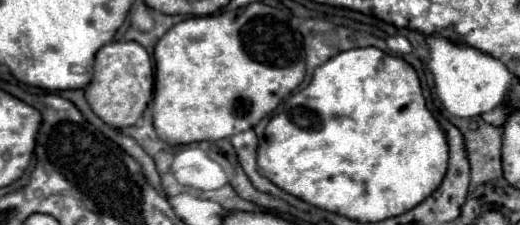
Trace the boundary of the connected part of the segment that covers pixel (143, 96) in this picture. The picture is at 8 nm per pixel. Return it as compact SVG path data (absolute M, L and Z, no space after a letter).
M109 42L95 54L95 72L93 72L91 84L85 88L85 98L91 106L91 110L105 124L109 124L113 128L133 126L141 118L151 96L153 96L153 66L151 66L149 54L145 52L145 48L141 44L137 44L137 42Z

